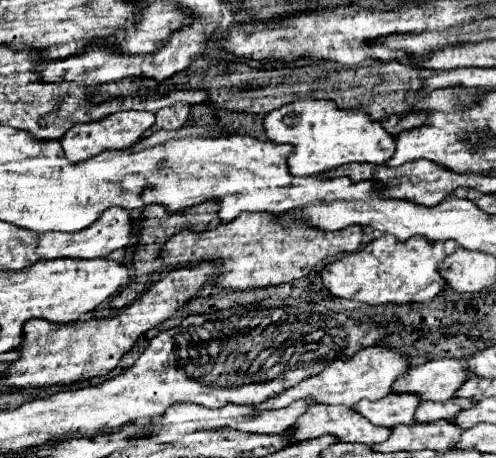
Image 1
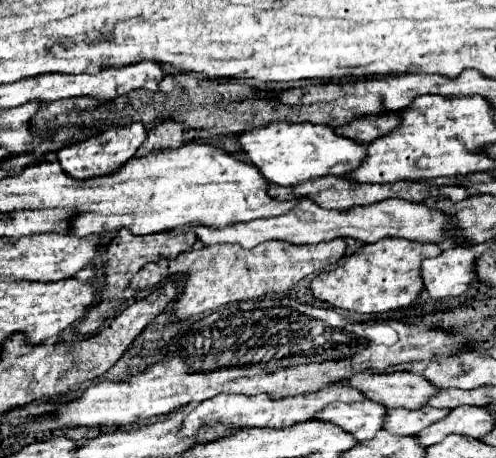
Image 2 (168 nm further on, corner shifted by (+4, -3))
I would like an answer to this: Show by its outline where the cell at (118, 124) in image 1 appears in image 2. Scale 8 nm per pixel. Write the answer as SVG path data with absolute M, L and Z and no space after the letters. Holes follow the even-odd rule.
M132 123L128 127L112 127L104 133L98 133L90 139L84 139L72 147L64 147L58 151L58 161L64 169L64 173L68 173L74 179L92 179L92 177L102 177L108 173L114 173L116 169L120 169L120 165L124 165L124 161L130 161L138 147L144 143L146 137L146 129L142 123Z

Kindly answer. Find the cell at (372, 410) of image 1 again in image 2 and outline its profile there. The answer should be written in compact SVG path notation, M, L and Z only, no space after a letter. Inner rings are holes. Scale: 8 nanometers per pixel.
M358 401L358 403L332 403L320 409L314 419L328 421L338 425L346 433L350 433L356 441L372 439L384 423L386 409L376 405L374 401Z

